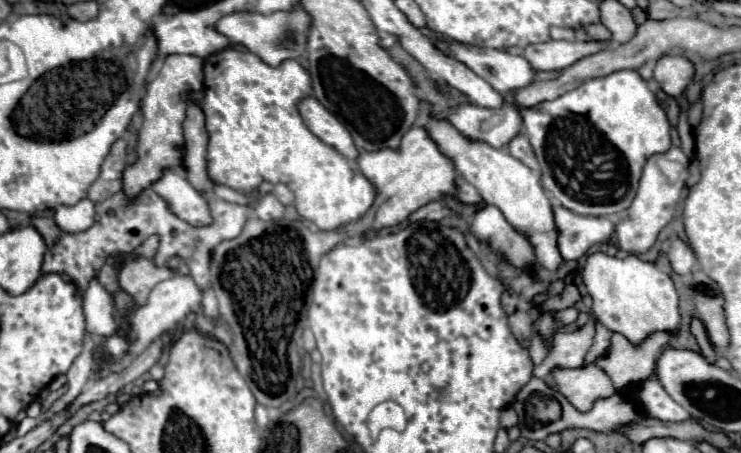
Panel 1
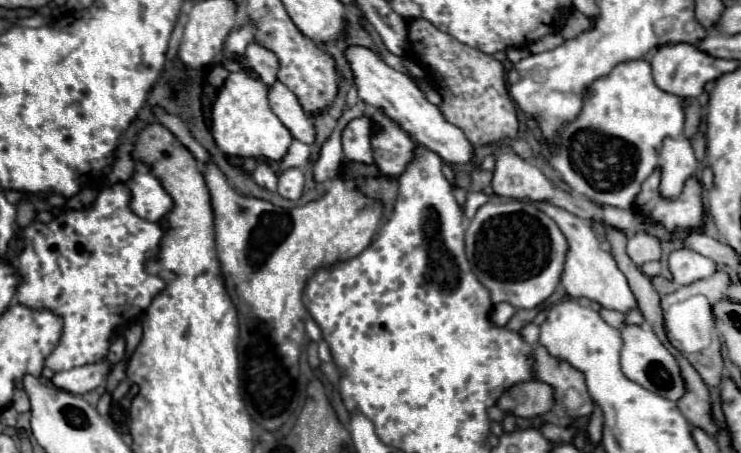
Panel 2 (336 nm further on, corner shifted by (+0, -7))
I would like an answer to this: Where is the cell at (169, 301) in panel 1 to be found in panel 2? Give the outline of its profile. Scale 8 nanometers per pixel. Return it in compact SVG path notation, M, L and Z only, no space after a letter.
M102 360L102 362L86 364L86 366L68 370L68 372L58 372L58 374L54 374L52 382L60 390L66 390L72 394L86 394L86 392L92 392L98 386L102 386L102 382L110 374L110 370L112 370L112 364L108 360Z

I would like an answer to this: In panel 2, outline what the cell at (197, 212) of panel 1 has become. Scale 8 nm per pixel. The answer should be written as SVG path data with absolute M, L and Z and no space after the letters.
M136 172L126 186L132 192L132 210L150 222L160 222L174 208L172 196L151 172Z

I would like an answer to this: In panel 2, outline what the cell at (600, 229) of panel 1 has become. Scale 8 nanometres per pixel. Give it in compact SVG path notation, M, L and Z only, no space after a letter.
M490 200L478 208L466 228L466 254L478 280L492 292L492 302L536 308L560 284L568 242L556 222L538 206L518 200Z

